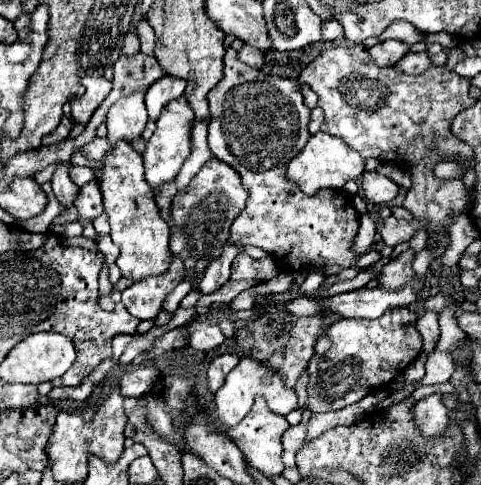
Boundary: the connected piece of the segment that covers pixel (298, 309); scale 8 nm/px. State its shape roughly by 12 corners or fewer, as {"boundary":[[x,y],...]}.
{"boundary":[[309,297],[291,301],[285,307],[295,315],[315,315],[321,307]]}

